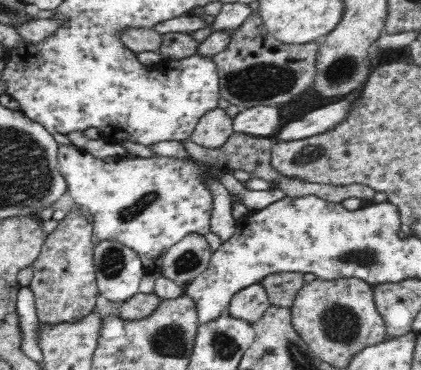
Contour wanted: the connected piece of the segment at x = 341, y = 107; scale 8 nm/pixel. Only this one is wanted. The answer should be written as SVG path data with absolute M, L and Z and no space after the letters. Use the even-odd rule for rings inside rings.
M354 91L346 98L342 98L332 105L322 106L311 110L300 121L292 121L284 125L276 134L277 142L299 141L314 137L342 120L345 120L348 110L351 108L353 101L359 96L360 91Z

